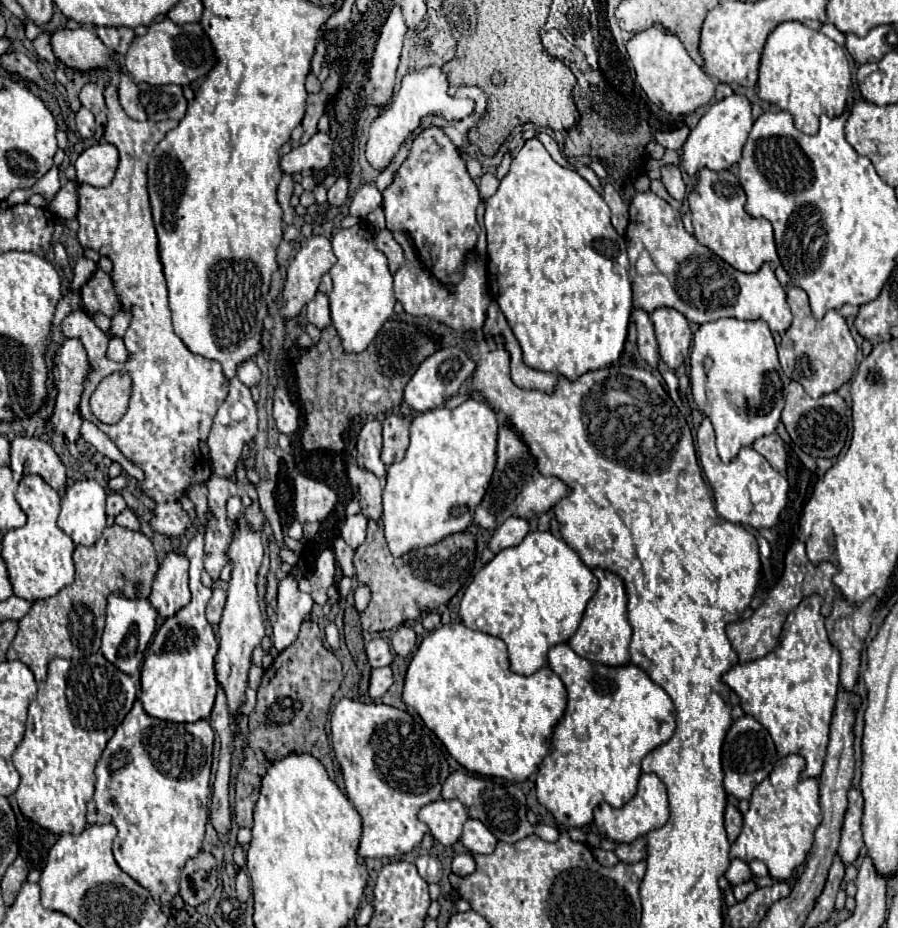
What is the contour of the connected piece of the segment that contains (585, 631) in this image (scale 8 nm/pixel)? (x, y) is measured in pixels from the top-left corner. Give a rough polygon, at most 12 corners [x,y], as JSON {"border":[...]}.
{"border":[[599,580],[569,646],[591,662],[629,662],[623,580]]}

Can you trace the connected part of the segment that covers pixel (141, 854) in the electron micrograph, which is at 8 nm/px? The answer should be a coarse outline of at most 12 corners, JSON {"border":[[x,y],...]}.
{"border":[[139,700],[97,762],[89,824],[165,908],[201,852],[213,728]]}

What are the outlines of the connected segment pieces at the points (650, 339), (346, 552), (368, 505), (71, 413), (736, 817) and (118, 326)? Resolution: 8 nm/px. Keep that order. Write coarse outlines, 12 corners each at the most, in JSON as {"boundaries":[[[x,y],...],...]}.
{"boundaries":[[[633,310],[639,354],[651,368],[659,362],[653,322]],[[335,540],[335,560],[343,574],[353,578],[353,548]],[[348,463],[350,484],[357,484],[361,512],[382,516],[381,480]],[[67,338],[53,372],[57,396],[51,426],[77,442],[77,414],[89,372],[85,346]],[[733,804],[725,810],[729,842],[737,840],[743,826],[741,812]],[[125,308],[111,318],[109,338],[121,338],[125,334],[129,312]]]}

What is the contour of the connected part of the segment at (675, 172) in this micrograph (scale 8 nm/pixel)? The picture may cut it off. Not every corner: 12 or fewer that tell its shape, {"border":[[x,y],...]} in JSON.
{"border":[[677,166],[661,168],[667,192],[683,200],[687,188]]}

